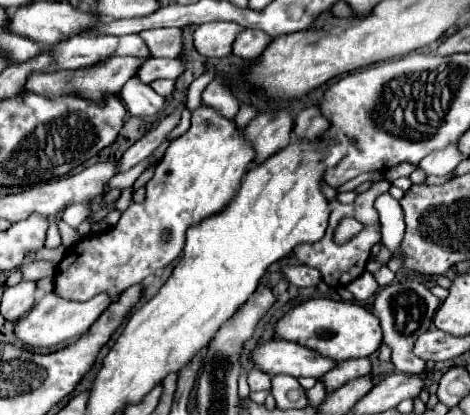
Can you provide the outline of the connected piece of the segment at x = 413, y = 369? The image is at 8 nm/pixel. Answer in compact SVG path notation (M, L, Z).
M406 280L406 282L392 282L390 286L382 288L374 300L374 314L380 318L384 342L392 348L392 364L406 374L422 374L426 362L412 354L414 340L406 340L404 332L408 330L428 330L432 326L432 316L438 308L440 300L420 282Z

